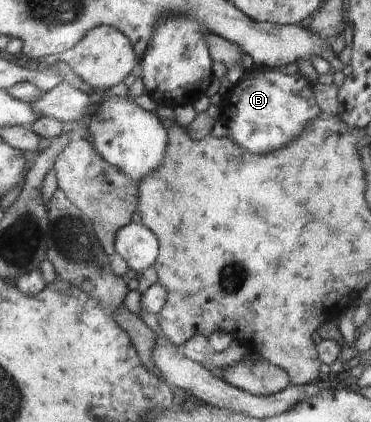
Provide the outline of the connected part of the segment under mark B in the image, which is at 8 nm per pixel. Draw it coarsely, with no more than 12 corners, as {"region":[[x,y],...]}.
{"region":[[245,74],[224,102],[229,137],[257,155],[323,115],[308,80]]}

